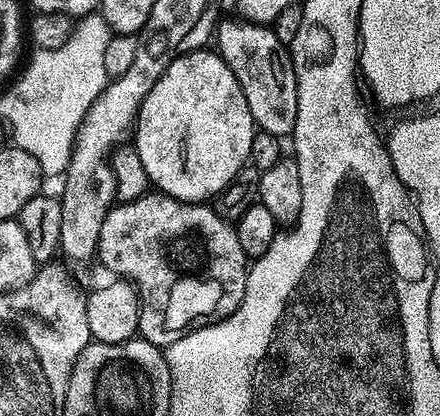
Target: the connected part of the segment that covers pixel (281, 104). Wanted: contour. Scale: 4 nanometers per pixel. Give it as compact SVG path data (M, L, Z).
M243 18L235 19L221 19L214 33L215 43L220 43L220 56L226 66L230 66L234 78L238 78L257 129L281 138L291 137L298 118L298 86L289 49L278 42L271 27L254 24Z

